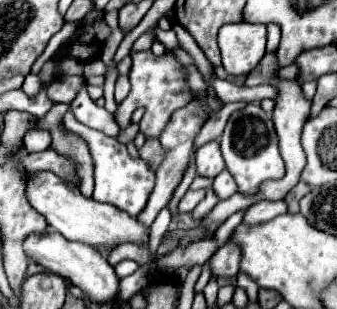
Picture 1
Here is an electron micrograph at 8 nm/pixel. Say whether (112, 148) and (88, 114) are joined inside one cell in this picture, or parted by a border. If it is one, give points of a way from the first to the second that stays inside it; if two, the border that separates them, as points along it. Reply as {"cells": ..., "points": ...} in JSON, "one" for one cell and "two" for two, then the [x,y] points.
{"cells":"two","points":[[69,108],[74,112],[76,119],[80,123],[92,129],[97,129],[108,137],[117,138]]}

